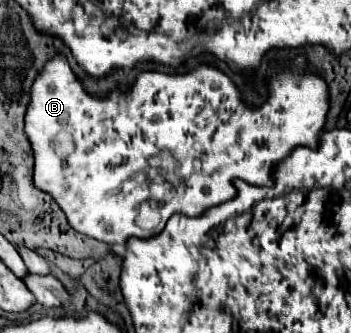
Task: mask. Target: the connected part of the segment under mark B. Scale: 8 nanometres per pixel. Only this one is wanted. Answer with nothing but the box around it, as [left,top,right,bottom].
[24,55,330,247]

